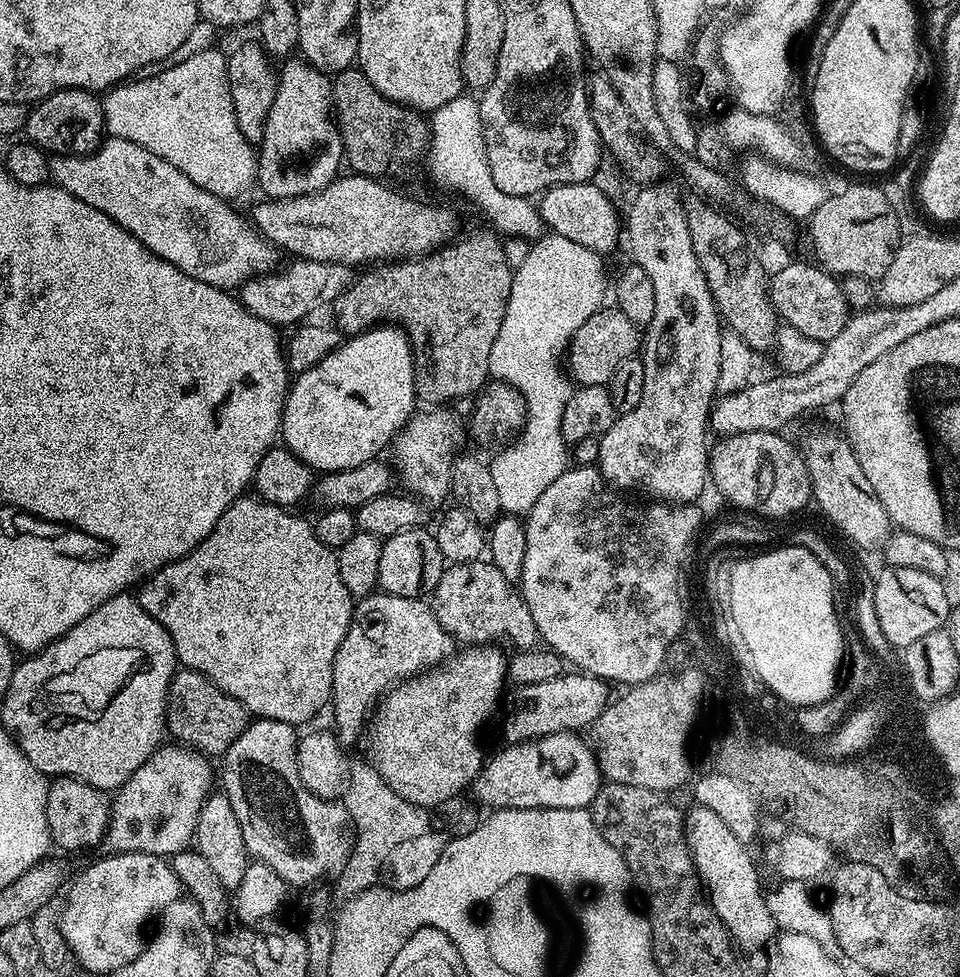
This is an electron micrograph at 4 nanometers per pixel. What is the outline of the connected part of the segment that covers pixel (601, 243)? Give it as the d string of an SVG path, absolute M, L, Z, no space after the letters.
M559 184L548 189L539 197L540 217L544 219L545 229L549 233L570 238L570 242L578 242L590 250L607 254L616 243L621 243L622 236L616 233L616 216L612 213L612 200L596 185Z

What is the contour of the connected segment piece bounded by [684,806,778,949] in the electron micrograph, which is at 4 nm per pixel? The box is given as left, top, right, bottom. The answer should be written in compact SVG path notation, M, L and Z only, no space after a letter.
M699 806L687 809L684 837L700 883L706 889L706 899L728 928L729 936L739 947L741 944L744 948L763 949L777 935L778 929L768 909L765 889L760 889L760 876L746 844L735 837L718 814Z

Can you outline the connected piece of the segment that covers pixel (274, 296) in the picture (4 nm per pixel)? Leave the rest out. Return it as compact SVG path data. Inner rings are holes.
M299 258L291 261L284 269L264 273L247 280L238 289L238 299L244 309L268 324L283 326L283 324L299 325L307 321L311 312L316 312L320 307L331 305L332 301L342 294L353 282L354 272L347 264L338 262L318 262L317 260L302 260Z

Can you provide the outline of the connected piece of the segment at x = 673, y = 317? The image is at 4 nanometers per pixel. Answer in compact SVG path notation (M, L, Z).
M657 182L646 184L639 189L640 192L632 200L632 205L628 208L628 236L626 232L626 244L632 247L631 259L650 277L650 282L654 285L654 318L646 325L646 331L642 336L642 359L646 370L646 387L642 389L642 402L634 406L634 410L619 413L613 425L599 437L600 449L598 450L598 467L600 473L608 481L609 485L616 490L624 488L637 488L640 492L645 492L645 497L656 502L671 502L674 504L691 504L699 501L700 495L704 492L704 487L710 484L710 427L709 416L712 412L714 401L718 393L718 370L722 366L722 321L720 312L716 309L714 298L710 294L710 286L706 282L706 274L702 274L702 266L698 266L698 258L694 254L694 242L690 242L690 226L686 222L685 201L680 200L680 192L669 182Z

